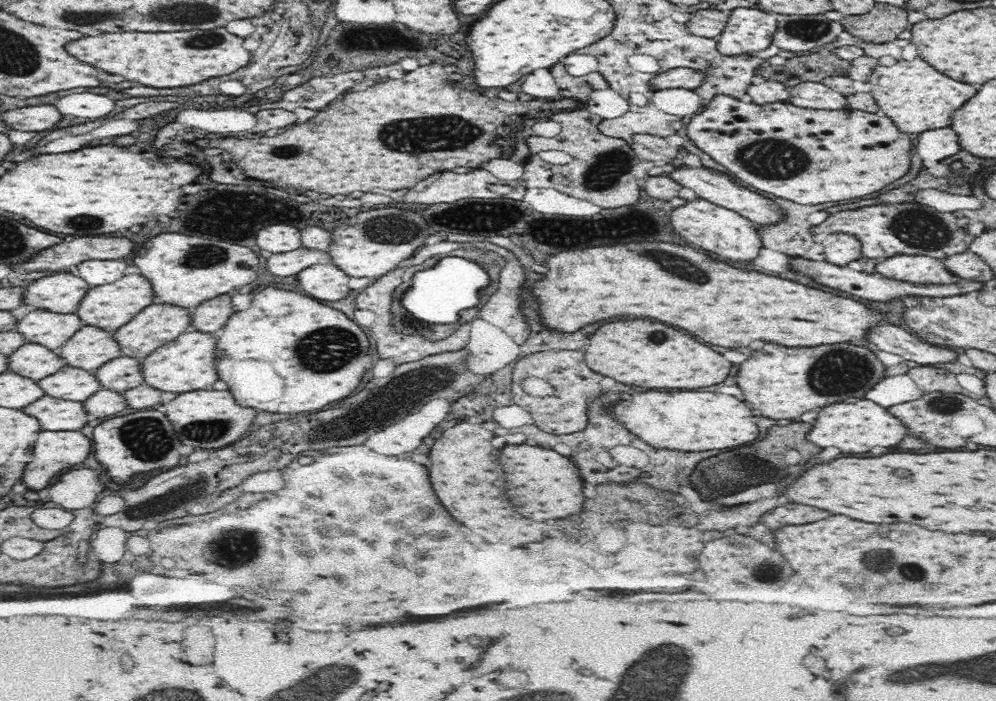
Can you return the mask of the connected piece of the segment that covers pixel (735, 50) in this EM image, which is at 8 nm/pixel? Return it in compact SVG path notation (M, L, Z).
M738 7L730 11L726 28L716 38L723 56L746 56L766 50L776 32L776 16L761 7Z

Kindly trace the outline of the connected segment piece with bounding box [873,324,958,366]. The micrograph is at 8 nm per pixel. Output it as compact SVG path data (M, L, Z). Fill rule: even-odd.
M882 324L874 330L873 343L880 351L898 354L904 360L913 360L922 366L952 362L958 357L958 350L954 348L934 346L890 324Z

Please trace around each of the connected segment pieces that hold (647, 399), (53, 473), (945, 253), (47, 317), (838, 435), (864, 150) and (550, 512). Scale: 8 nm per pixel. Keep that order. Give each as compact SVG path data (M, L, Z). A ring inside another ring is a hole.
M636 392L630 402L622 400L612 414L634 436L654 448L682 452L724 450L758 438L752 410L734 396L718 392Z
M79 430L40 431L33 446L32 459L26 465L21 480L29 490L40 491L43 488L46 489L46 486L52 484L61 473L74 468L80 462L84 462L88 454L90 454L92 446L92 441Z
M904 202L900 204L878 204L878 206L864 206L860 210L844 210L831 215L821 224L810 228L812 233L832 234L832 232L846 232L860 238L864 257L870 259L890 258L898 254L929 256L945 259L960 254L968 248L968 242L974 240L969 234L960 215L940 212L932 206L920 203Z
M36 307L17 322L18 333L24 335L24 341L38 342L50 350L58 350L65 342L84 326L77 313L62 314L60 311Z
M858 400L856 404L838 402L838 404L822 408L808 434L808 440L822 448L836 446L842 452L858 454L858 452L868 452L876 446L884 446L884 448L896 446L906 436L908 436L908 428L898 418L894 418L888 410L884 410L882 406L878 406L870 400Z
M716 96L706 110L694 115L687 124L687 131L700 150L725 166L731 174L736 174L740 181L798 204L824 204L868 196L882 190L892 180L902 178L911 164L911 139L907 133L899 131L881 109L876 114L849 108L816 110L789 101L746 104L728 96Z
M506 446L500 454L502 470L506 472L506 494L514 506L528 512L530 518L541 523L554 525L556 520L578 514L582 508L582 480L578 468L554 450L540 446Z

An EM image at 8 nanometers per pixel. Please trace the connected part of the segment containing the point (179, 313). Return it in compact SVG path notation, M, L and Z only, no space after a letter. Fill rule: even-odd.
M153 303L141 310L136 316L114 334L122 355L145 360L156 349L189 331L192 322L192 310L178 306L177 303Z

